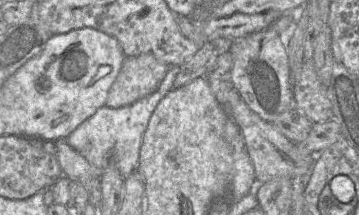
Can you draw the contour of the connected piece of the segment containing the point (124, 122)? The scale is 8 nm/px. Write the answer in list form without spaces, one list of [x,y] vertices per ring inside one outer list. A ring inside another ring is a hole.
[[[170,66],[157,90],[131,105],[120,108],[105,105],[99,108],[65,138],[66,142],[81,154],[97,172],[103,171],[110,163],[113,163],[124,178],[135,173],[139,165],[143,136],[150,118],[159,102],[173,89],[178,72],[179,66]]]

